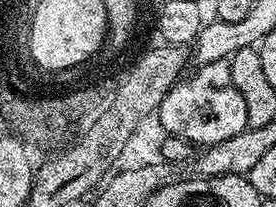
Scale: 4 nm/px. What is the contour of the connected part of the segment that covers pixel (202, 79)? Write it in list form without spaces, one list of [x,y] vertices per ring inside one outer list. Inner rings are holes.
[[[227,60],[204,63],[198,70],[192,79],[183,77],[169,89],[169,93],[161,101],[158,113],[161,125],[168,135],[186,139],[192,145],[203,143],[201,145],[208,148],[229,137],[235,137],[248,128],[245,100],[241,93],[237,93],[237,85],[233,85]]]

